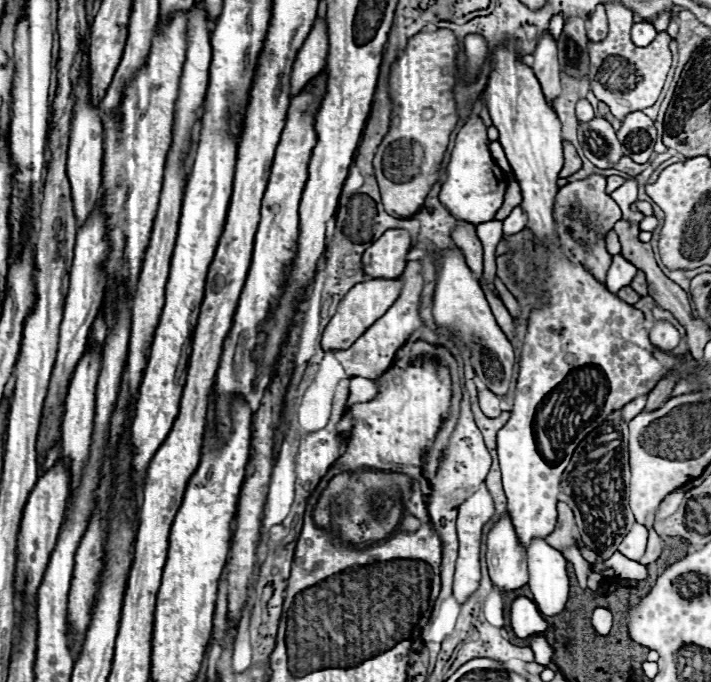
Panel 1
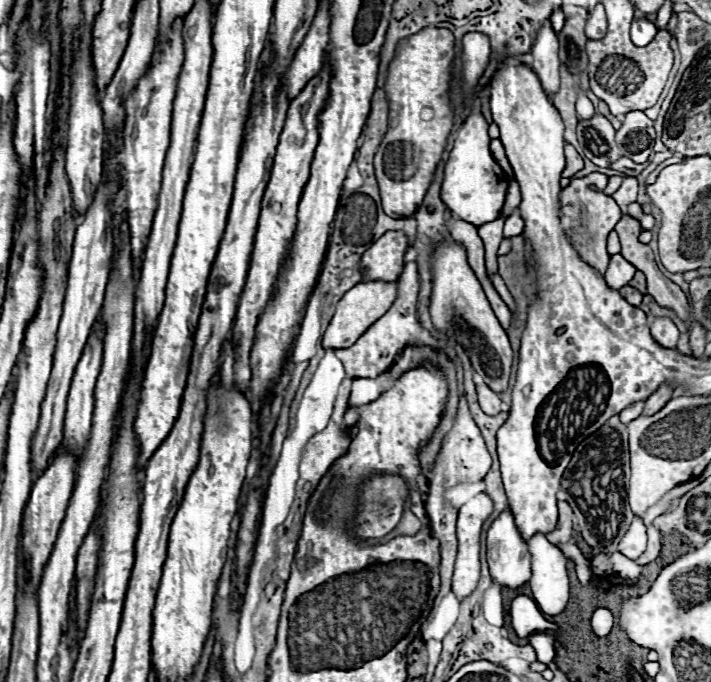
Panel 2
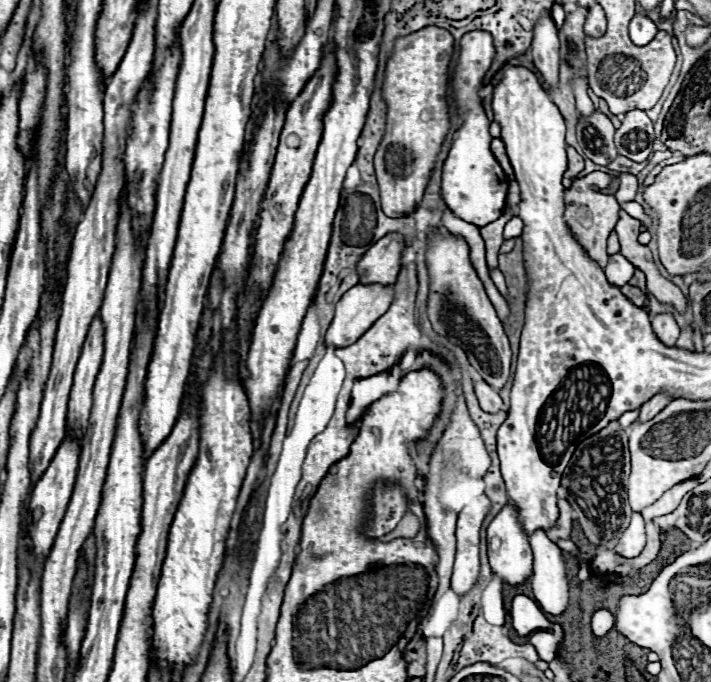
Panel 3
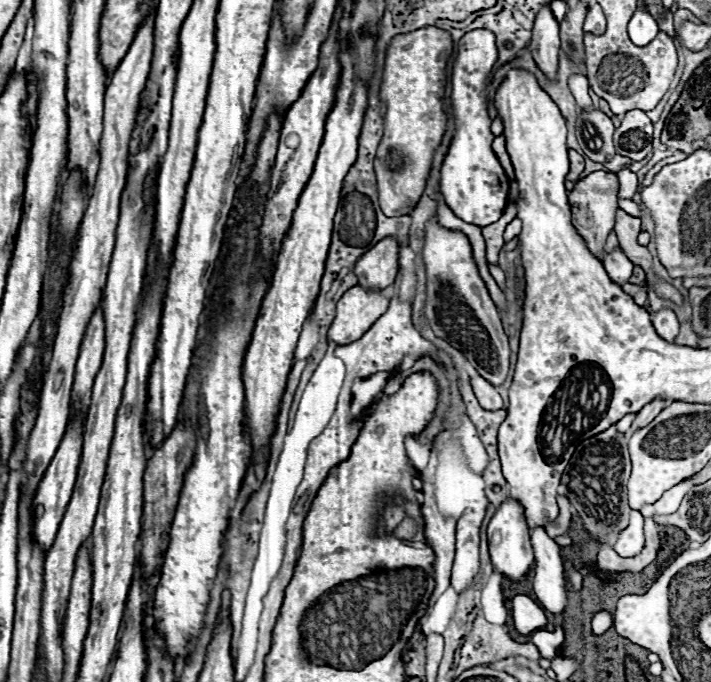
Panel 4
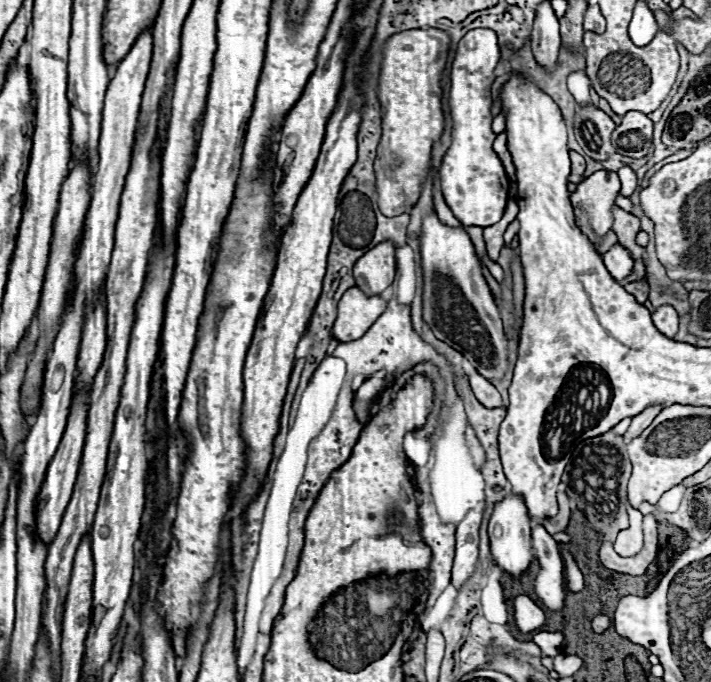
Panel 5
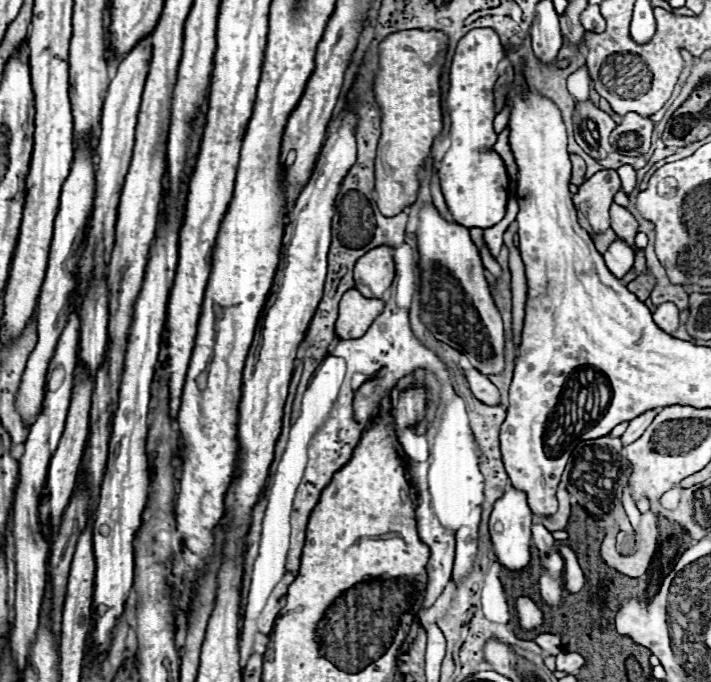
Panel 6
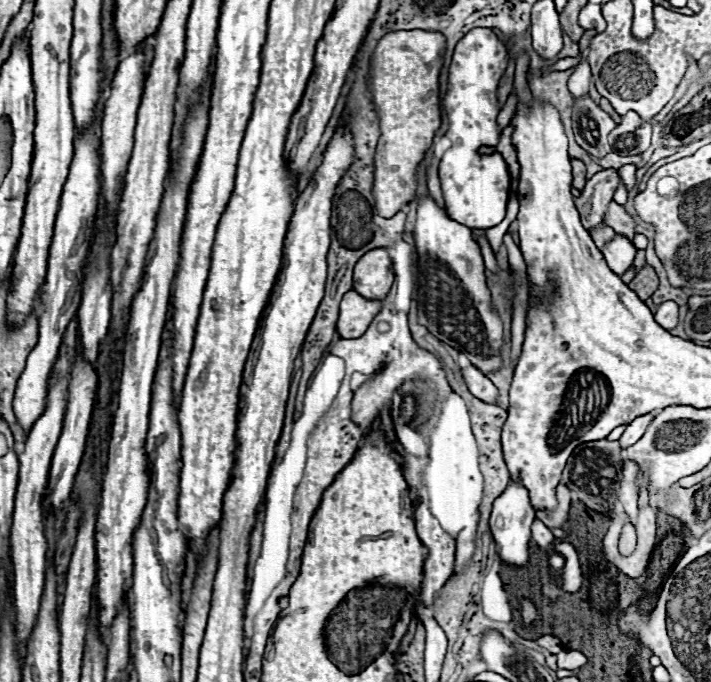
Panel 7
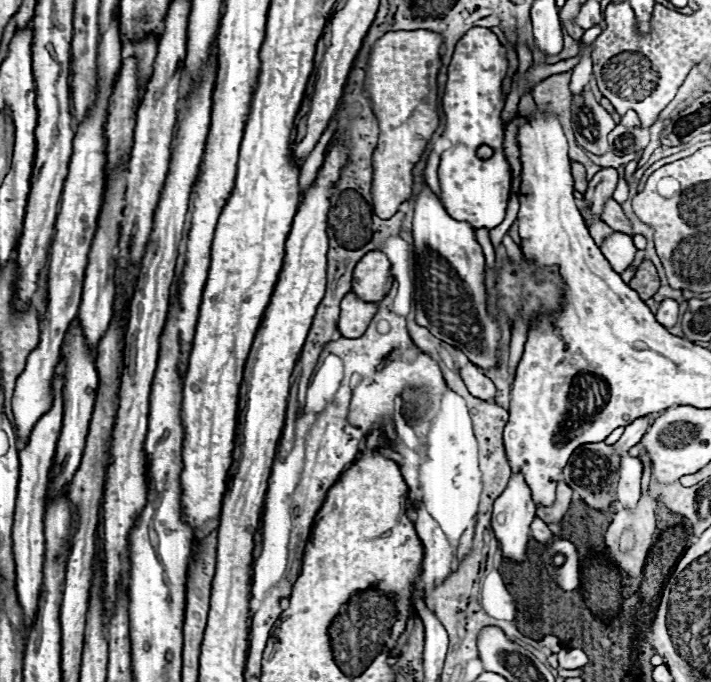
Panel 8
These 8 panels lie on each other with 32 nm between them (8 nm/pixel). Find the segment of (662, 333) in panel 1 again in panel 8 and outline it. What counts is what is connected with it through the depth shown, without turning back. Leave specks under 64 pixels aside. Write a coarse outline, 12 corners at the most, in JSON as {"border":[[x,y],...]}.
{"border":[[662,300],[656,320],[666,328],[678,320],[678,302]]}

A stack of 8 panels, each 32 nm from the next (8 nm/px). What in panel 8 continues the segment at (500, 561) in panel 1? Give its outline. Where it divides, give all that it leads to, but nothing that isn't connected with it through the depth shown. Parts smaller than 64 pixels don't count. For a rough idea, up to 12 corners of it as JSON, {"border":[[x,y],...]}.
{"border":[[522,472],[494,502],[506,558],[522,562],[536,504]]}

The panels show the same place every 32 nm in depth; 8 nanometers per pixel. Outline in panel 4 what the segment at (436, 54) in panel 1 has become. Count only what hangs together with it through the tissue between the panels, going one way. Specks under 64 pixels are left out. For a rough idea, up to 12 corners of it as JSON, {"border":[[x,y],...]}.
{"border":[[440,28],[394,36],[374,170],[386,216],[422,196],[446,132]]}

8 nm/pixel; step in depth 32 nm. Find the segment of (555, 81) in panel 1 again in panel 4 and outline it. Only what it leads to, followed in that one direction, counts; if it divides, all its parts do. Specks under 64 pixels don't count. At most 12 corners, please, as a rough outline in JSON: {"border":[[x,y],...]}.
{"border":[[550,6],[540,8],[530,52],[538,68],[558,70],[558,22]]}

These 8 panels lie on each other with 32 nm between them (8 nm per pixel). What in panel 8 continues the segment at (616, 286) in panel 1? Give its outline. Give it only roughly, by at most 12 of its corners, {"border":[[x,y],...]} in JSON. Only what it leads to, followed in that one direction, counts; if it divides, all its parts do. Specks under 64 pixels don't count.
{"border":[[612,232],[600,250],[618,274],[636,252],[632,236]]}

